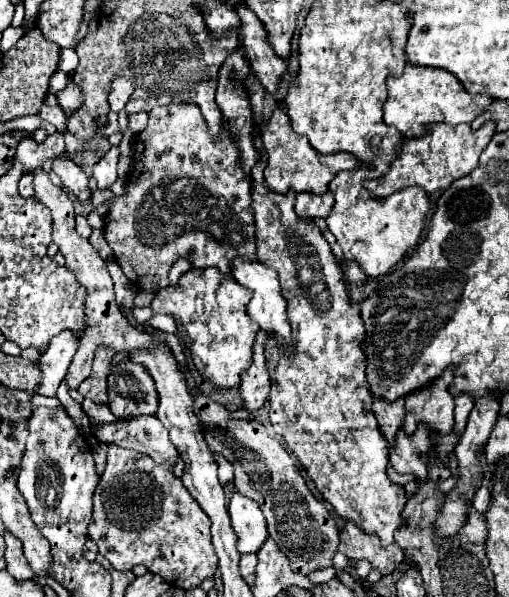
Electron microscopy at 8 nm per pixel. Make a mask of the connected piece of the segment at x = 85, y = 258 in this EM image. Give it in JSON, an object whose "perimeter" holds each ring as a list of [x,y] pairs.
{"perimeter":[[[38,170],[34,172],[34,188],[36,188],[36,198],[50,208],[52,218],[54,218],[54,232],[52,232],[52,242],[60,248],[60,252],[66,258],[66,268],[70,272],[74,272],[76,280],[86,288],[86,304],[84,304],[84,314],[86,314],[86,330],[84,336],[80,338],[80,348],[68,368],[68,388],[78,388],[88,376],[90,376],[90,368],[92,368],[92,360],[94,360],[94,352],[98,348],[112,348],[116,352],[132,352],[132,350],[140,350],[140,348],[154,348],[154,336],[134,328],[128,318],[120,312],[118,304],[114,302],[114,288],[112,288],[112,278],[106,270],[106,262],[100,258],[100,254],[96,252],[96,248],[82,236],[78,236],[78,232],[74,230],[74,206],[68,198],[68,194],[54,186],[48,178],[46,172]]]}

